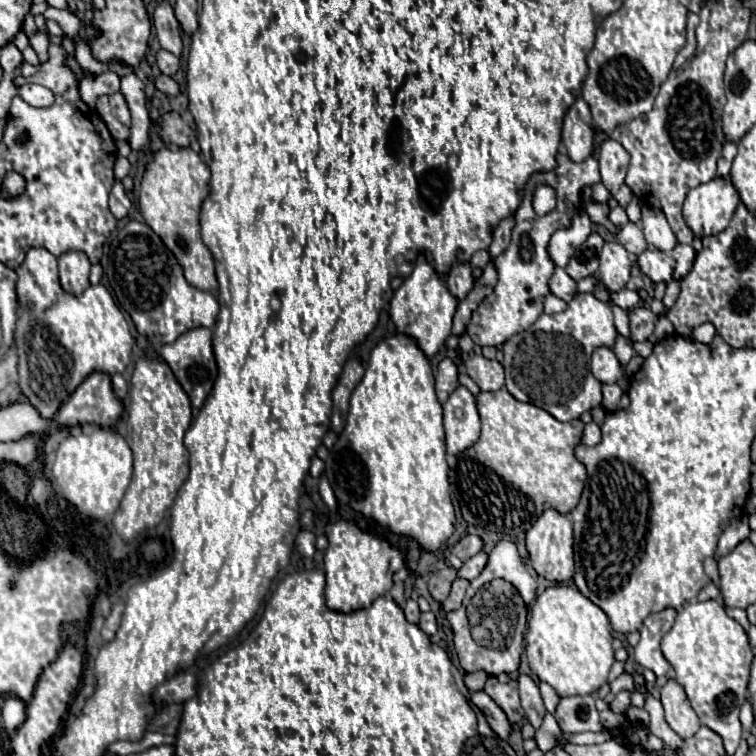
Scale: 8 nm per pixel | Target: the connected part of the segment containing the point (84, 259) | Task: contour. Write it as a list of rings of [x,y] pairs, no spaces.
[[[72,250],[66,252],[58,258],[58,268],[60,268],[60,284],[66,292],[80,294],[84,288],[90,286],[90,260],[84,252]]]

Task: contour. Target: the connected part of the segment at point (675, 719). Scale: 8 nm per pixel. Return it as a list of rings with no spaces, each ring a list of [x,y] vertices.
[[[670,678],[666,682],[666,686],[662,688],[662,706],[666,710],[666,722],[668,722],[668,726],[682,740],[692,738],[698,732],[700,720],[698,720],[696,712],[692,710],[692,706],[688,704],[684,688],[680,688],[680,684],[674,678]]]

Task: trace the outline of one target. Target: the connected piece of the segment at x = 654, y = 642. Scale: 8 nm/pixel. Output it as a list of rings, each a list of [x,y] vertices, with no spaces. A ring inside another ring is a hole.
[[[672,608],[648,616],[648,620],[644,620],[644,626],[640,628],[640,642],[634,648],[636,662],[642,668],[653,671],[657,677],[667,676],[671,672],[671,666],[661,652],[660,640],[672,628],[674,618],[676,612]]]

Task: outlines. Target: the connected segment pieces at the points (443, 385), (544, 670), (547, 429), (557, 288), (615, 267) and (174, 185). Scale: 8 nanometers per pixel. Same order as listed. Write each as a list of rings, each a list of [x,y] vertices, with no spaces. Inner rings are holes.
[[[444,358],[438,364],[438,372],[436,372],[436,396],[438,400],[444,404],[448,400],[448,396],[456,390],[458,386],[458,368],[450,358]]]
[[[564,584],[546,588],[536,598],[530,612],[528,634],[524,640],[528,664],[538,680],[548,682],[560,696],[596,692],[606,682],[610,666],[614,664],[608,616],[582,596],[578,588]]]
[[[500,388],[498,392],[480,392],[476,396],[476,406],[482,420],[482,434],[474,446],[458,454],[456,464],[458,502],[462,518],[472,526],[496,534],[502,534],[500,526],[518,528],[516,532],[504,532],[518,536],[524,534],[546,508],[568,514],[578,504],[586,482],[586,468],[574,458],[574,446],[582,436],[584,424],[580,420],[558,422],[546,410],[528,402],[518,402],[506,388]]]
[[[556,268],[554,270],[548,286],[550,286],[550,292],[554,296],[558,296],[558,298],[562,298],[566,302],[572,300],[572,296],[576,294],[576,282],[564,272],[564,268]]]
[[[606,242],[600,254],[600,270],[598,270],[602,284],[612,292],[620,292],[630,278],[630,268],[632,262],[624,246],[618,242]]]
[[[160,148],[146,164],[140,184],[140,212],[144,222],[162,238],[168,250],[180,260],[186,280],[200,288],[214,292],[218,288],[214,260],[200,238],[200,204],[208,196],[210,170],[192,148]]]

